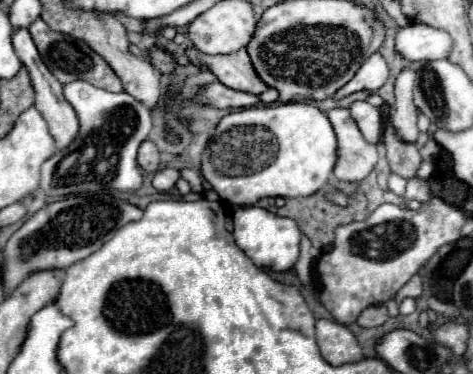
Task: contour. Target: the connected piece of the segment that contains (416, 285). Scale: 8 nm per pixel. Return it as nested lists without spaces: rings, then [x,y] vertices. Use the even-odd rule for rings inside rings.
[[[415,274],[415,276],[407,282],[407,286],[403,286],[403,288],[399,290],[399,294],[395,294],[395,298],[397,298],[397,302],[401,302],[401,300],[407,298],[407,296],[417,298],[417,296],[421,296],[421,294],[423,294],[423,282],[421,282],[421,276]]]

